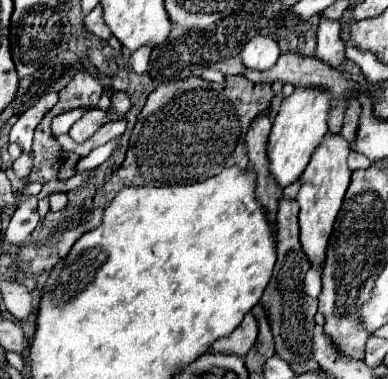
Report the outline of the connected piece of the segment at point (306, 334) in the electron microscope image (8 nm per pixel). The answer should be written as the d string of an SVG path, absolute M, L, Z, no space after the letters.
M281 197L279 211L277 211L277 263L275 263L271 283L259 301L263 305L263 309L267 311L267 319L269 319L271 333L275 339L275 351L287 363L291 363L293 355L299 355L301 359L309 359L311 329L315 323L313 317L317 313L317 299L303 295L303 287L301 287L303 277L309 271L311 263L307 261L305 253L301 251L297 213L299 213L297 201Z

